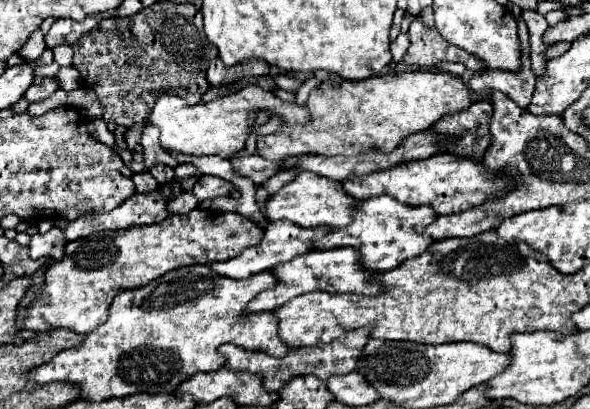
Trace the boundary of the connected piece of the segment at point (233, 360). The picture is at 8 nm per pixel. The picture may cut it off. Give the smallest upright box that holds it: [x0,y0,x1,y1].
[220,327,372,391]

